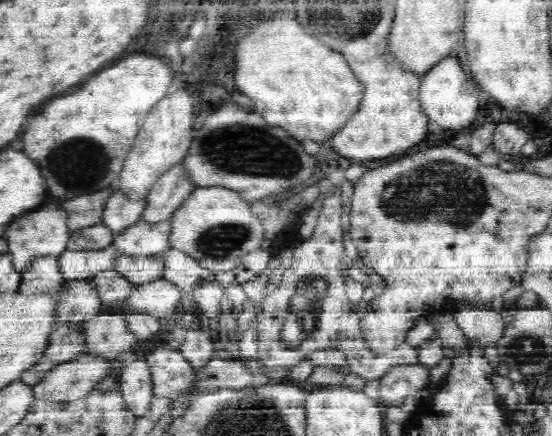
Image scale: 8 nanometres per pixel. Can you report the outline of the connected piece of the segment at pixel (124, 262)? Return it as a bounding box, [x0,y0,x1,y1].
[114,255,166,284]

